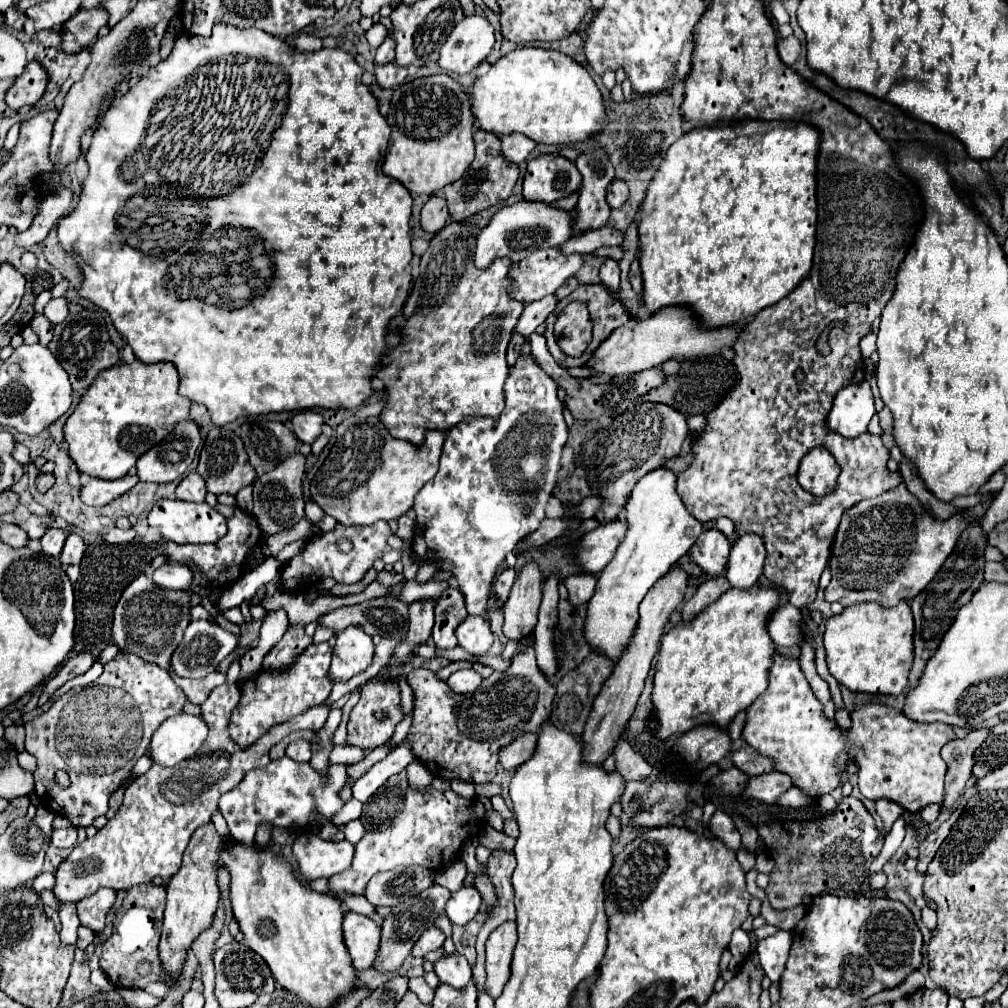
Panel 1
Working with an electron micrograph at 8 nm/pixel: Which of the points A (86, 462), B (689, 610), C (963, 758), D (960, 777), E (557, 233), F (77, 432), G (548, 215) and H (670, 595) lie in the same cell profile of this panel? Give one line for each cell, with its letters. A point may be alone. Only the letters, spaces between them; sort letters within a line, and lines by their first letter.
A F
B
C D
E G
H

